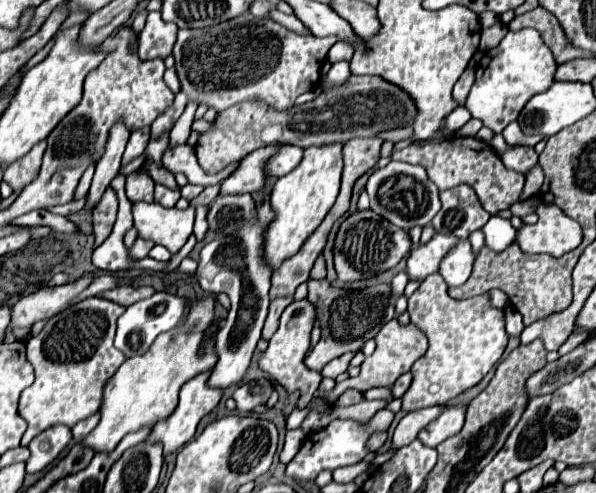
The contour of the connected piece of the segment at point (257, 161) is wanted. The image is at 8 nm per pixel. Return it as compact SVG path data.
M270 144L244 156L244 160L238 162L236 172L232 172L228 178L220 182L220 194L228 196L228 194L244 194L244 192L262 190L268 180L266 164L280 148L282 144Z

